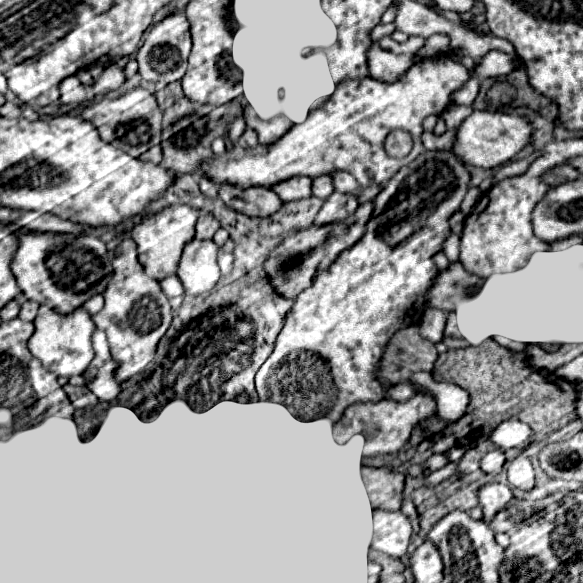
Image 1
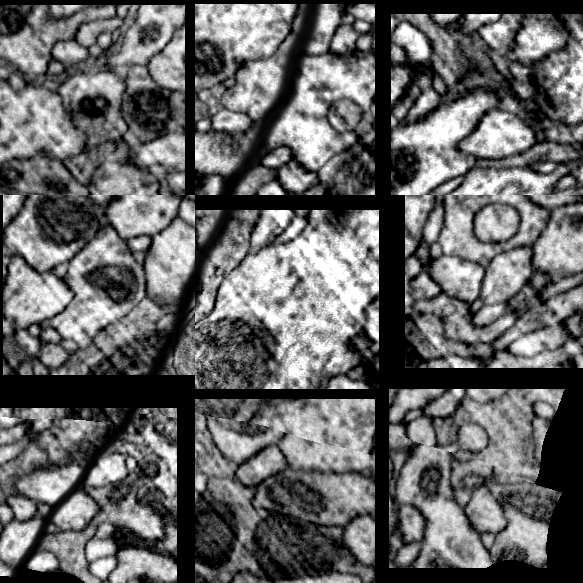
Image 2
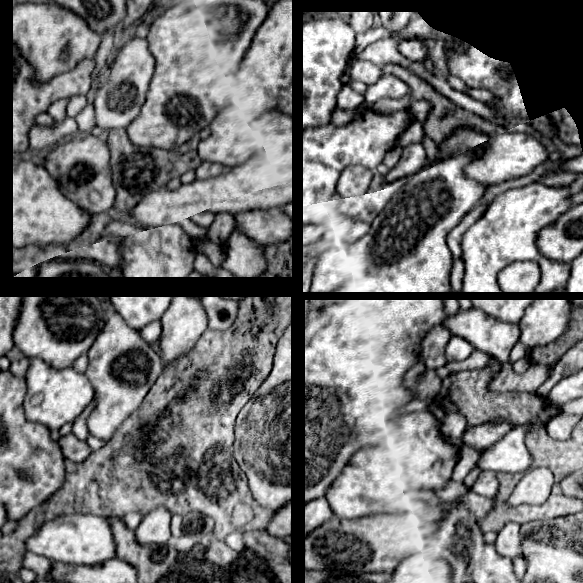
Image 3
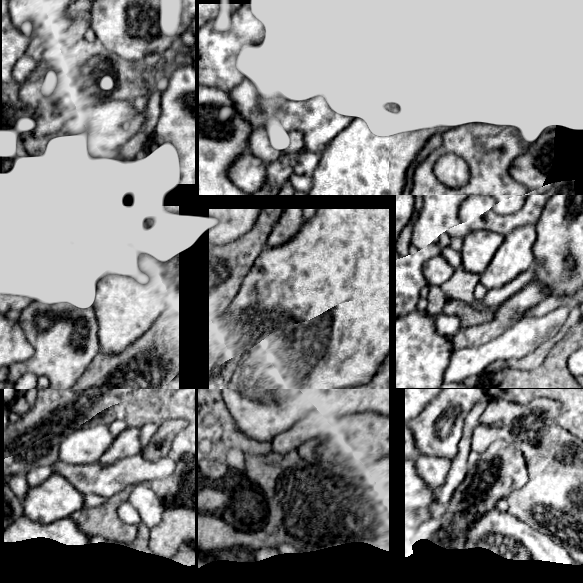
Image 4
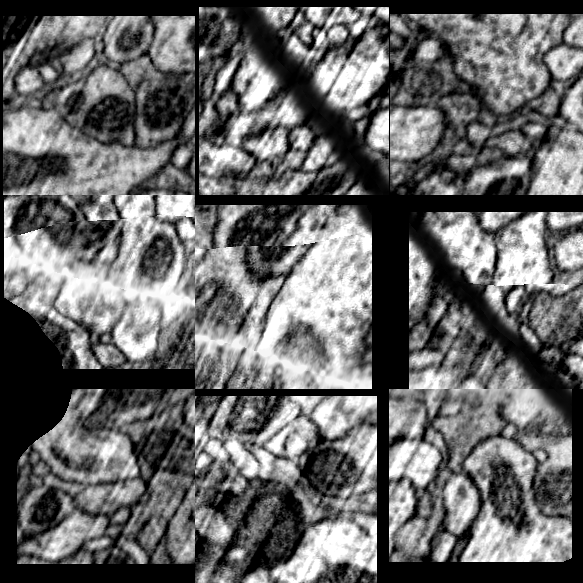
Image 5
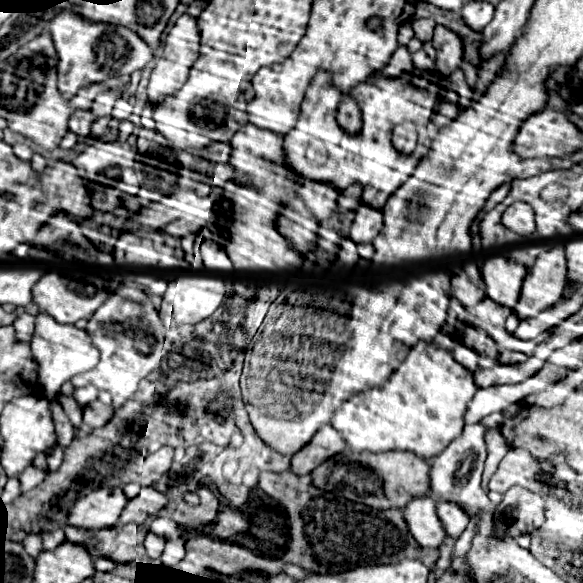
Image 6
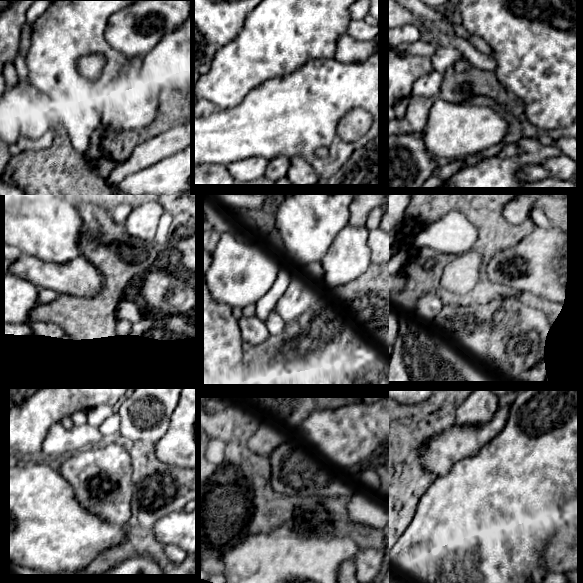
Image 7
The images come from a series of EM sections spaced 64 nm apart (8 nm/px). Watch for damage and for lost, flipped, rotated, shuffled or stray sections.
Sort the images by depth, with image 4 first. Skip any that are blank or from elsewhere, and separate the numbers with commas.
4, 6, 2, 3, 7, 1, 5

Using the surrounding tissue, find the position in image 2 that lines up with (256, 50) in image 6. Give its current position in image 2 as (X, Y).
(241, 42)

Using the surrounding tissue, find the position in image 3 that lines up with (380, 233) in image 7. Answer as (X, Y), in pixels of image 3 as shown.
(226, 271)

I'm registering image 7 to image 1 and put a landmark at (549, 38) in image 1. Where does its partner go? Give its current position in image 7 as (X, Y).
(517, 37)

